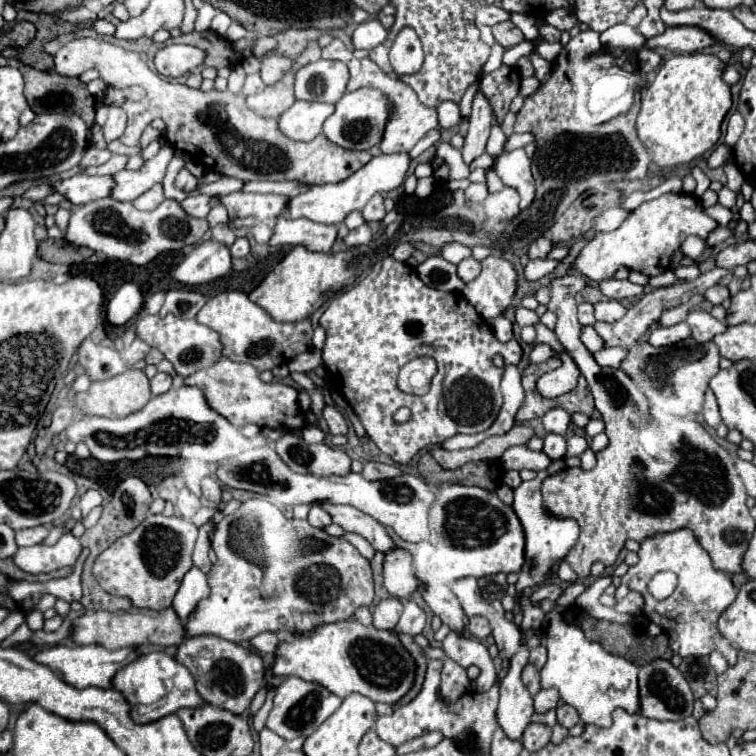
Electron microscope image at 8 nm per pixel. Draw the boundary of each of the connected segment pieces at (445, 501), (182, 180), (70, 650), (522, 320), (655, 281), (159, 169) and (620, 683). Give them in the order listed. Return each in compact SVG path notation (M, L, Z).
M441 485L437 491L437 499L429 511L429 525L431 525L431 539L429 543L405 543L401 541L391 529L391 537L395 539L397 547L403 547L413 557L413 567L421 581L457 581L461 577L483 577L495 573L519 573L525 563L525 533L521 521L517 519L513 507L507 507L495 491L483 487L469 487L469 485Z
M183 167L183 169L179 171L177 179L175 179L175 187L177 187L177 189L183 189L183 191L191 191L191 189L197 187L197 177L191 175L191 173Z
M55 645L55 647L43 647L41 651L37 651L33 655L33 659L41 665L47 665L55 675L61 675L61 679L77 689L85 689L85 687L101 687L107 689L111 687L111 679L113 675L129 665L135 659L135 651L133 649L105 649L101 645L81 645L81 647L67 647L67 645Z
M519 305L519 307L515 307L515 321L517 321L519 327L525 327L525 325L537 323L539 317L537 317L535 311L529 311L529 309L525 309L525 307Z
M668 269L657 276L651 277L649 285L653 288L666 287L675 284L677 281L678 279L675 277L673 271Z
M163 145L161 151L145 161L145 165L137 171L119 171L115 173L115 183L117 187L113 189L111 197L113 199L121 199L121 201L133 201L137 199L141 193L145 193L147 189L151 189L153 185L161 183L165 177L165 169L173 157L175 149L169 145Z
M557 607L545 617L547 631L543 635L543 645L547 647L547 663L541 669L541 687L555 687L561 693L561 699L579 711L585 725L609 727L611 713L617 707L627 713L639 713L637 665L619 655L613 657L599 643L585 639L579 627L563 621L561 611L563 609Z

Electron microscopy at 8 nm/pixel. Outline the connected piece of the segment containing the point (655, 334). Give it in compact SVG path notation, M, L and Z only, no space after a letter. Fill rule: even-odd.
M681 321L681 323L671 325L671 327L655 327L649 335L649 343L655 347L663 347L663 345L673 345L677 341L683 341L689 335L691 335L689 325L685 321Z

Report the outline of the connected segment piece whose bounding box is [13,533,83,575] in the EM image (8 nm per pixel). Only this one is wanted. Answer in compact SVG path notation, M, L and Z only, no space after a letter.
M65 533L53 547L47 545L33 545L33 547L19 547L13 555L13 563L33 575L51 573L55 569L73 567L81 553L81 543L71 533Z

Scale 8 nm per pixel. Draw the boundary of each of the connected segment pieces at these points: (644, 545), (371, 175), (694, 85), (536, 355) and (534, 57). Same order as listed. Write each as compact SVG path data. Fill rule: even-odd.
M677 529L669 533L657 533L653 537L647 537L641 541L639 549L639 563L629 567L629 571L621 577L625 585L629 585L631 591L639 591L645 597L645 609L643 615L657 623L665 633L677 633L679 635L679 655L709 655L711 651L721 651L723 657L733 665L737 661L737 649L719 633L717 619L725 607L729 607L737 595L731 577L725 571L719 571L711 565L711 559L707 551L697 543L693 531L689 529ZM659 571L677 571L679 585L673 591L671 597L657 601L649 595L647 583L651 577Z
M393 153L393 155L373 157L367 165L363 165L359 171L355 171L345 181L339 181L339 183L333 183L333 185L313 185L307 193L291 197L289 203L287 203L289 219L305 217L305 219L311 219L311 221L317 221L317 223L339 225L339 223L343 223L345 215L351 213L353 209L361 211L375 193L385 193L385 191L391 191L391 189L399 187L405 179L407 169L409 169L407 153Z
M709 53L675 55L659 67L659 73L655 75L653 83L649 85L649 89L643 91L641 111L637 115L637 135L641 143L647 147L649 157L659 167L675 167L675 165L691 163L693 159L701 157L703 153L711 151L717 145L721 137L721 123L727 117L729 109L733 107L731 89L721 79L725 67L727 65L717 55L709 55Z
M541 343L541 345L537 345L535 349L533 349L533 353L531 353L531 363L543 363L543 361L547 361L547 359L551 359L551 357L557 357L559 353L555 351L555 349L551 349L549 345L545 345L545 343Z
M535 49L531 51L529 59L531 59L533 67L535 67L535 77L537 77L539 81L545 81L545 79L549 77L549 69L551 69L551 63L549 63L549 61L545 61L541 55L537 55L537 51L535 51Z

